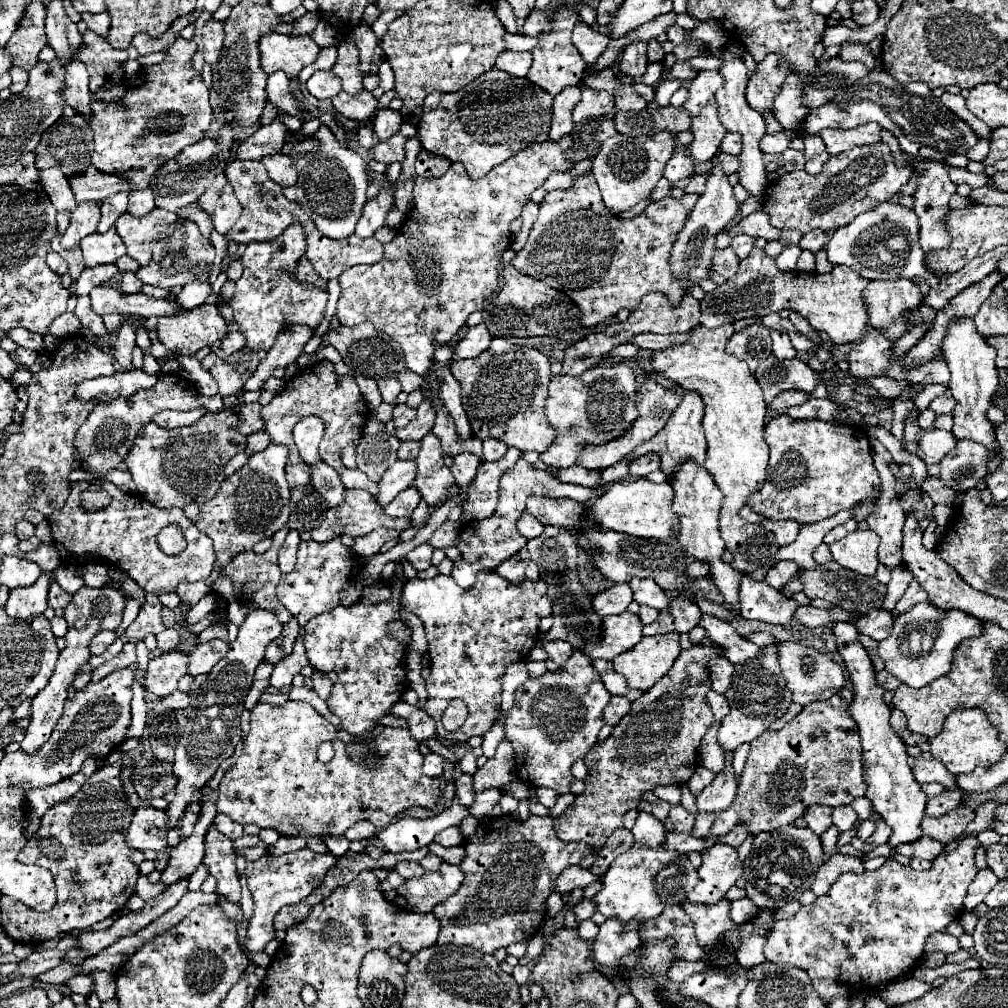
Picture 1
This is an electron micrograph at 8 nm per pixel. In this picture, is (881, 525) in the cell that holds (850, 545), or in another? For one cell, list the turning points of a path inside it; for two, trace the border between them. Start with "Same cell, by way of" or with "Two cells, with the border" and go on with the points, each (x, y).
Two cells, with the border (869, 528), (872, 531), (874, 531), (874, 533), (880, 538), (880, 546), (877, 550), (879, 563)

